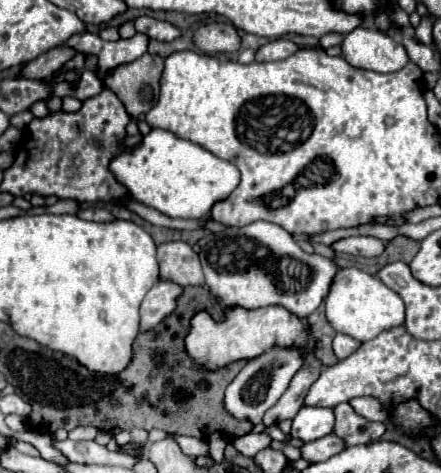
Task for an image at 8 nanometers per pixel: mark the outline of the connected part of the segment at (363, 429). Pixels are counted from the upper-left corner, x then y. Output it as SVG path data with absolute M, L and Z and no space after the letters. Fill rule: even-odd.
M339 404L335 408L335 428L333 434L341 440L345 440L345 446L357 446L357 444L369 444L383 436L385 424L381 422L369 422L363 416L359 416L351 404Z

